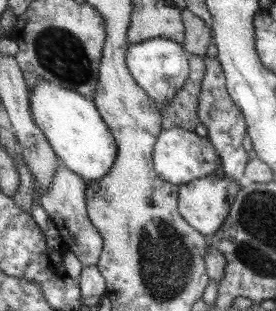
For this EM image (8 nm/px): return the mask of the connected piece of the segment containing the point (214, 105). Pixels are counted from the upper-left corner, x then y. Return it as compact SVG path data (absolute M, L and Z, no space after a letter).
M206 56L203 59L206 61L206 76L204 82L201 83L201 94L198 95L197 117L208 131L208 137L210 137L208 141L214 145L214 149L218 152L224 176L239 182L245 175L247 162L251 156L251 153L246 152L242 145L248 132L248 125L244 115L239 111L227 91L221 62L217 57L210 59Z

